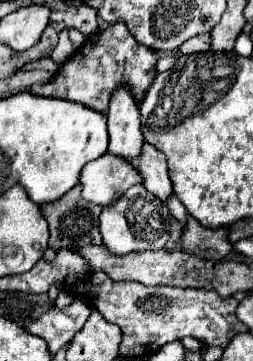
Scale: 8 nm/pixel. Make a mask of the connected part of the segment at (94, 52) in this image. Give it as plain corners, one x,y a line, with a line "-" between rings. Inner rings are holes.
118,22
112,24
96,34
92,34
82,48
68,58
56,72
56,76
46,84
34,84
30,88
32,94
38,96
52,96
52,98
64,98
72,102
80,102
92,110
106,112
108,110
108,98
112,96
112,90
118,84
128,84
134,98
140,102
144,96
144,90
148,90
148,82
156,76
154,64
156,64
154,50
148,50
146,46
140,46
132,34
128,34
128,28

